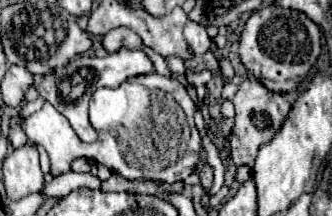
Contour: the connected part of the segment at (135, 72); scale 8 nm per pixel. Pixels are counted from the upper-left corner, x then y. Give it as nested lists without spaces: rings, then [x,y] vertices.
[[[123,46],[117,52],[107,54],[105,58],[87,56],[87,54],[77,56],[75,60],[71,60],[63,68],[57,68],[51,74],[45,74],[41,84],[37,86],[37,90],[39,90],[39,96],[43,100],[53,104],[69,120],[69,124],[75,130],[75,134],[79,136],[79,140],[95,142],[97,132],[93,130],[93,126],[89,124],[89,118],[87,118],[87,104],[89,104],[89,98],[95,92],[95,88],[119,86],[127,78],[141,76],[141,74],[151,74],[151,72],[153,72],[153,62],[143,50],[131,50],[131,48]]]

